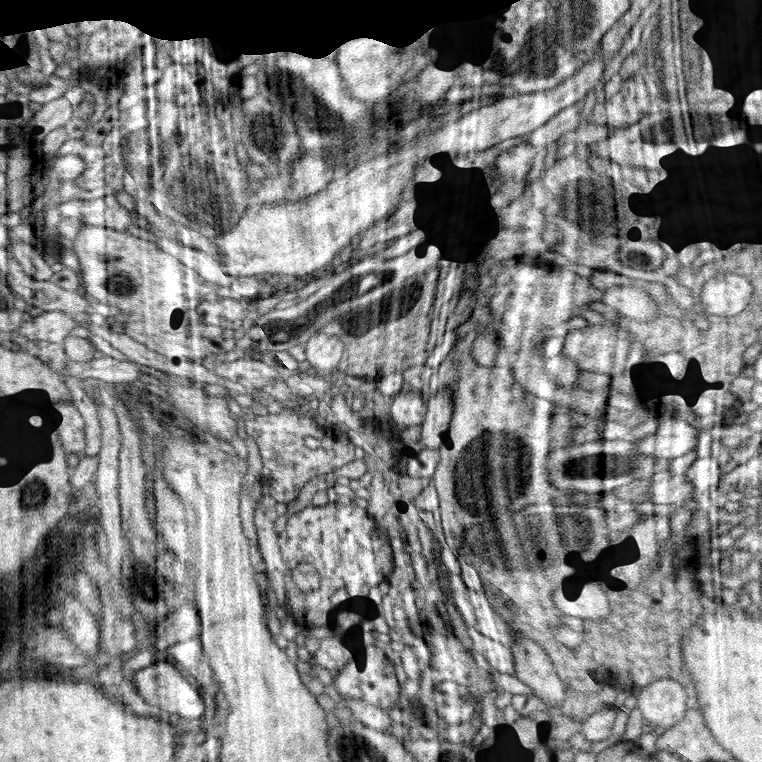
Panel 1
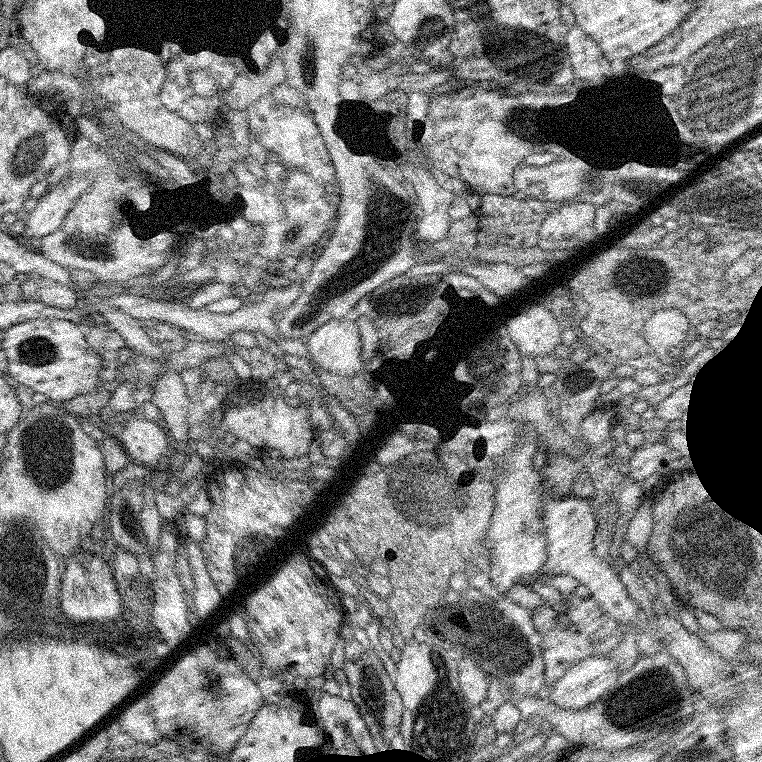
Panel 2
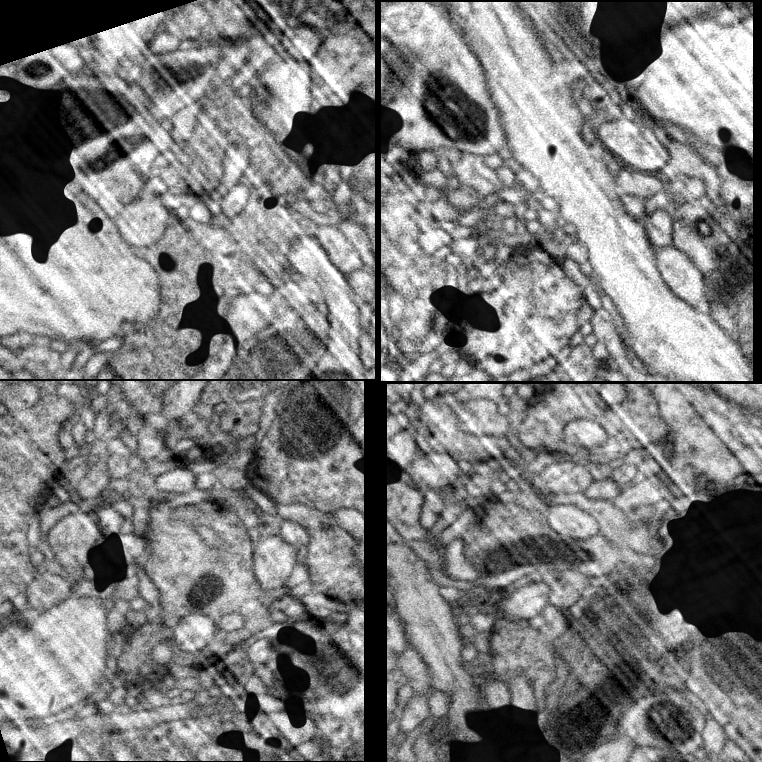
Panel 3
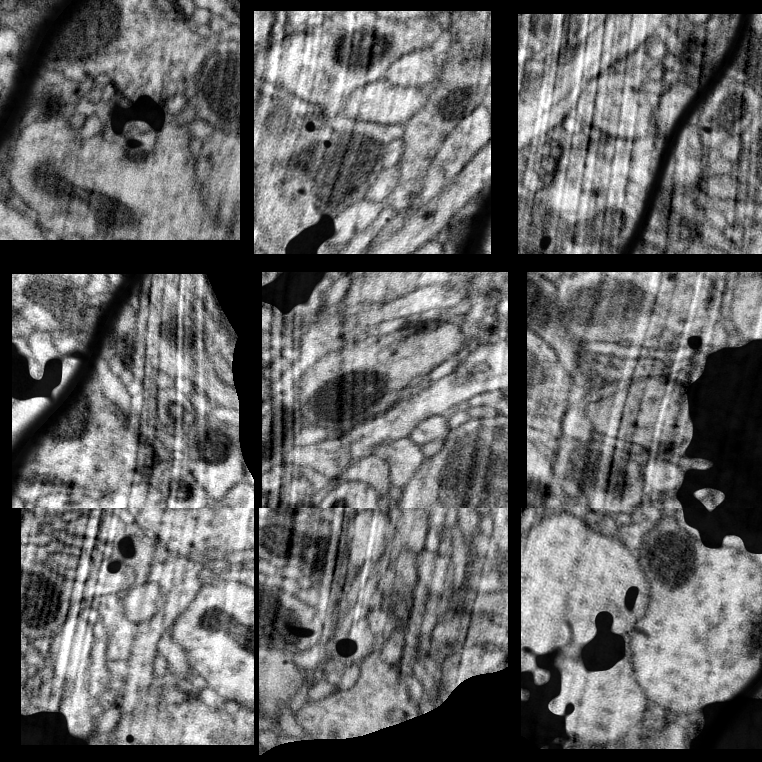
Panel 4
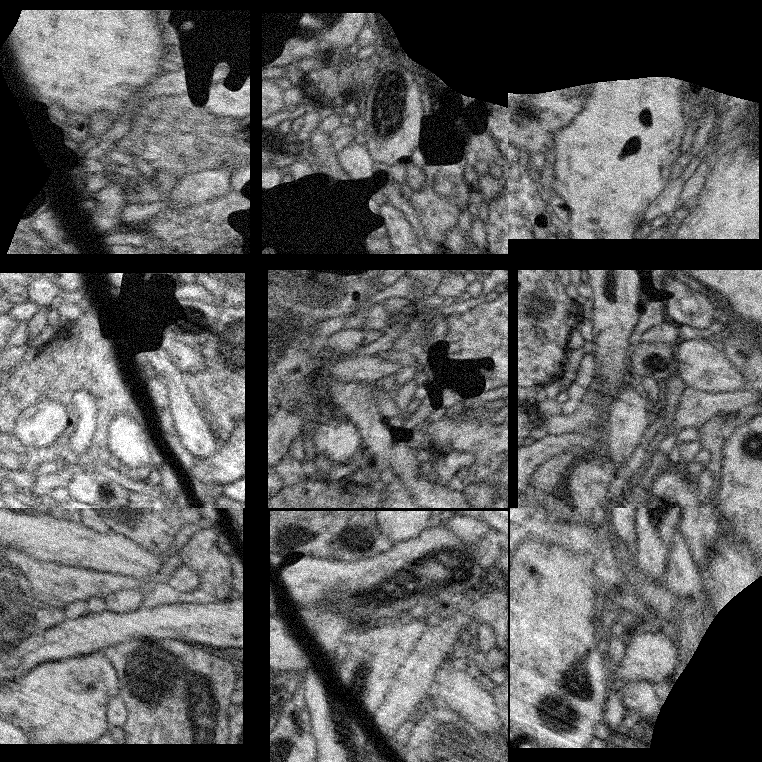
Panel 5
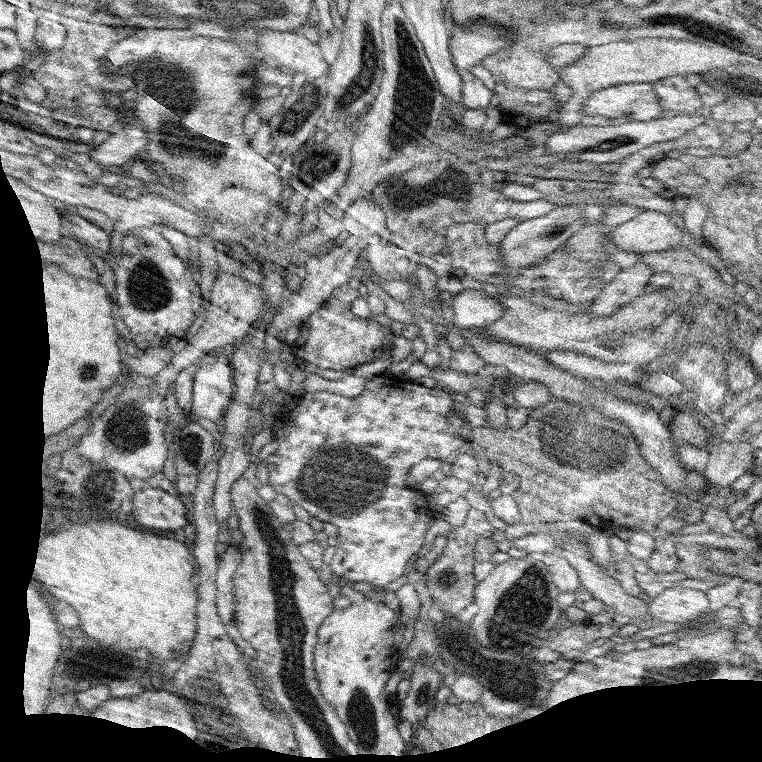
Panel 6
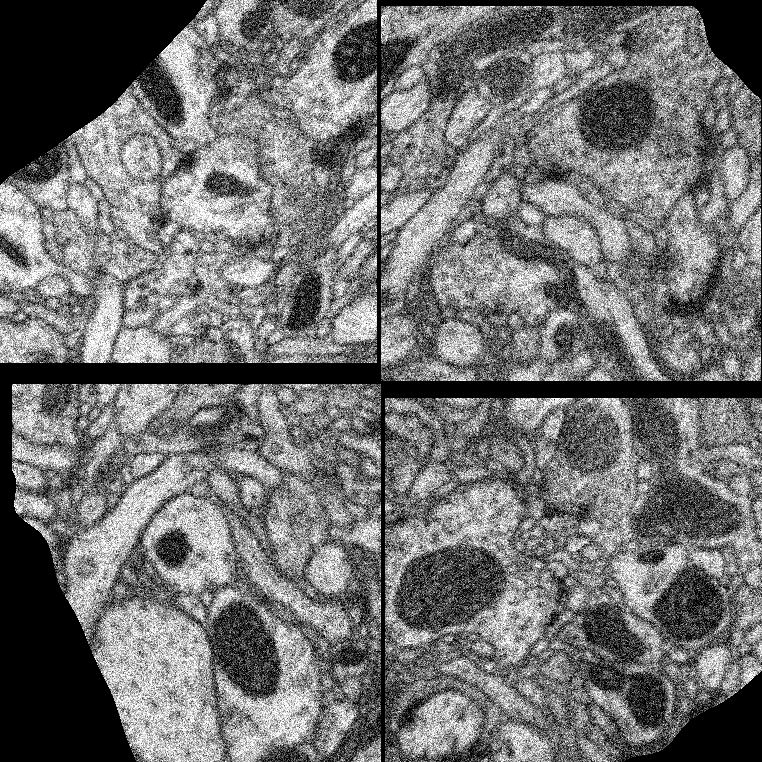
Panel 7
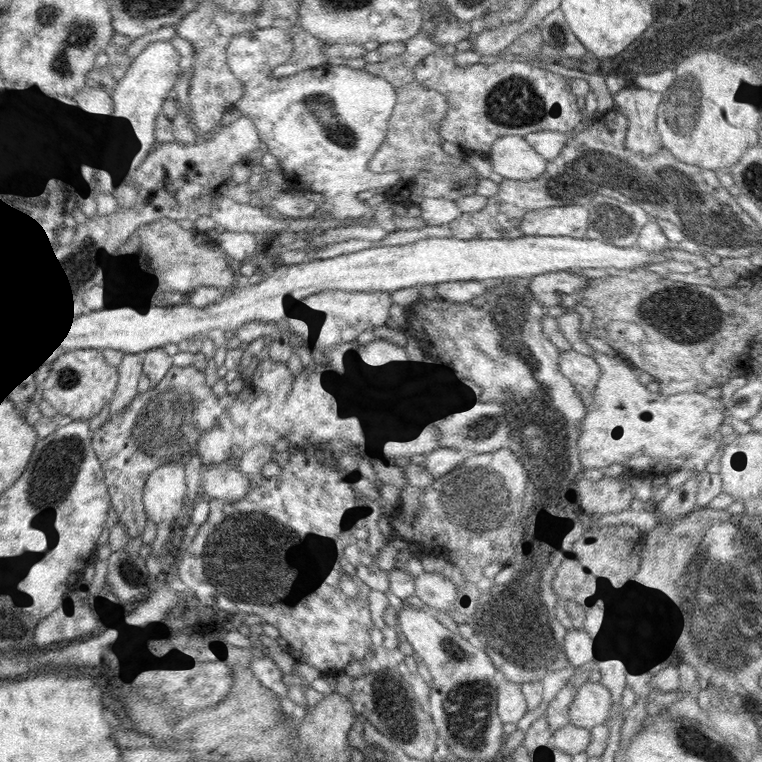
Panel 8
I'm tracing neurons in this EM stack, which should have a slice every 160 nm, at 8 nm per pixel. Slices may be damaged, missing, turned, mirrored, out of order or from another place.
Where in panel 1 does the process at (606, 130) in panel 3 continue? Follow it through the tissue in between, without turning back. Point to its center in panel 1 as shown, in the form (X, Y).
(178, 697)

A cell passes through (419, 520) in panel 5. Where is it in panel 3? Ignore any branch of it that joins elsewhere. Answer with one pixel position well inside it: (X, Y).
(566, 518)

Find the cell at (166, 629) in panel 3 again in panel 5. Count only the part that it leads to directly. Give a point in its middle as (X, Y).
(93, 348)

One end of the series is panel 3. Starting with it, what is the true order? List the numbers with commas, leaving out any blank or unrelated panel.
3, 1, 5, 6, 2, 7, 8, 4

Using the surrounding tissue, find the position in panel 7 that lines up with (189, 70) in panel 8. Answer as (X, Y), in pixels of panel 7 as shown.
(119, 204)

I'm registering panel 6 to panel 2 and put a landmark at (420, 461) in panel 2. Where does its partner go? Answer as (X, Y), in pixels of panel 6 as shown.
(565, 402)

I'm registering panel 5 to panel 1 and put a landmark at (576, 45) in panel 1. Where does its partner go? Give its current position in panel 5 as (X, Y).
(110, 656)

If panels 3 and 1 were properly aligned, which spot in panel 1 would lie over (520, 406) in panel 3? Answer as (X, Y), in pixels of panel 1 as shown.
(352, 475)

